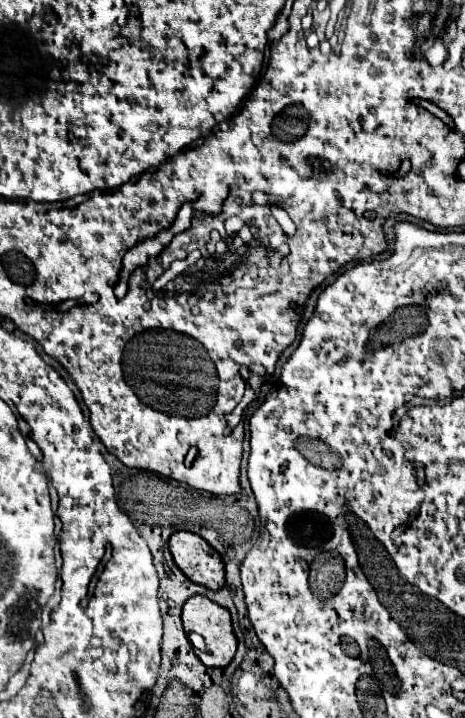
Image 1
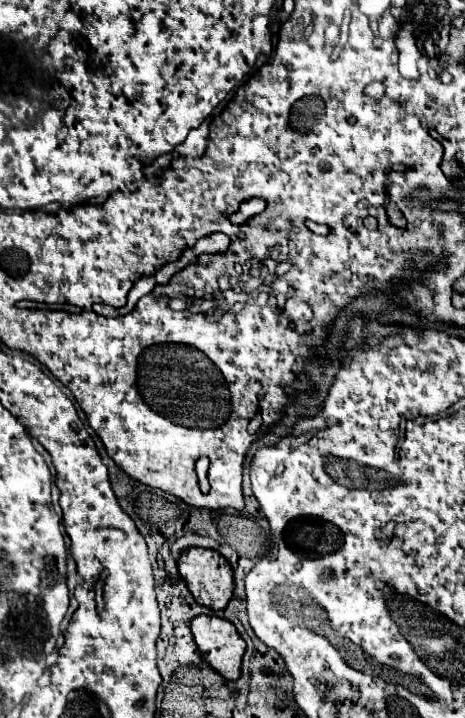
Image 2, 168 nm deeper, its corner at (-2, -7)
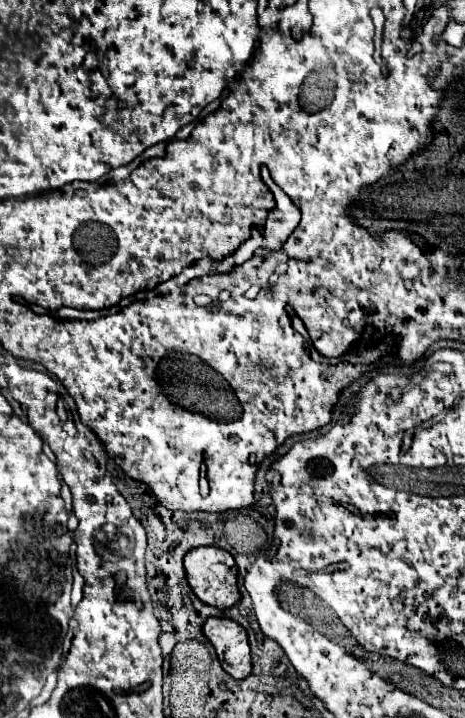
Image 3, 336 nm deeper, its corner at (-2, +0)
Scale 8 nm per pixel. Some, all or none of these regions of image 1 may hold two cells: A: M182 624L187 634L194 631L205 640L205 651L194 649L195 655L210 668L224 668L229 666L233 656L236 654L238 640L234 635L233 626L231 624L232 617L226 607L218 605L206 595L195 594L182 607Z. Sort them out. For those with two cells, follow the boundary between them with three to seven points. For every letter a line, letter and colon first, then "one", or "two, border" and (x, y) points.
A: one

